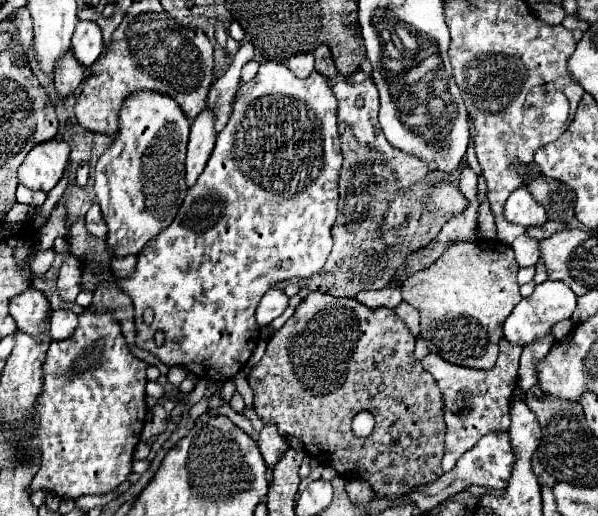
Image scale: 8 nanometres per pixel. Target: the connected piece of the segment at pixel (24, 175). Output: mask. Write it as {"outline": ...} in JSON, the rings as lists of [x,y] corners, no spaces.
{"outline":[[[50,140],[38,144],[28,152],[24,164],[20,164],[18,182],[30,190],[50,192],[62,178],[62,172],[70,160],[70,146],[62,140]]]}

